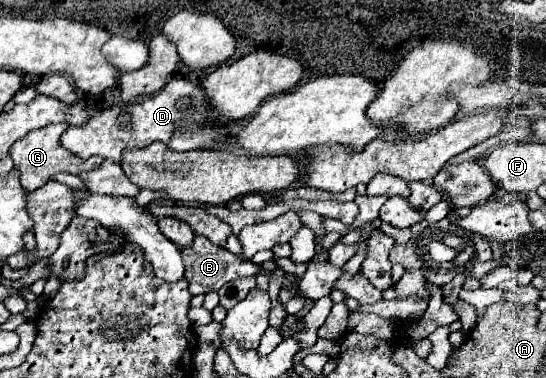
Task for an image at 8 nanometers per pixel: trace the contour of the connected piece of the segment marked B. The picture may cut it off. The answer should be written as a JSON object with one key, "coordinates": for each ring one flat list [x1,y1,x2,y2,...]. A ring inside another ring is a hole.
{"coordinates":[[194,237,192,247,182,249,182,257,184,257,184,265,186,265,186,281,190,283,190,293,192,295,206,295,208,291,218,291,224,283,232,281,232,279,240,279,240,277,254,277,258,273,264,273,268,279,272,277,272,271,264,271,260,265,254,265,248,259,242,259,230,251,226,251,224,247,218,247,214,243,210,243,204,237]]}

